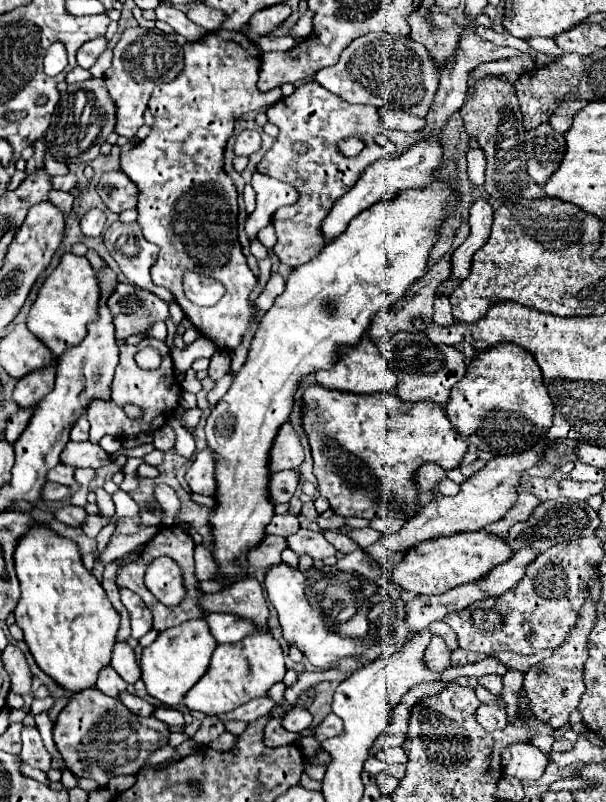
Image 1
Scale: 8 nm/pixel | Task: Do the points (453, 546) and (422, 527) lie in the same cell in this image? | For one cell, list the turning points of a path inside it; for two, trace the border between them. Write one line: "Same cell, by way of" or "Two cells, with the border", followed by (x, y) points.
Two cells, with the border (394, 574), (394, 567), (398, 563), (402, 563), (407, 552), (427, 540), (454, 536), (461, 532), (469, 533), (485, 529)

